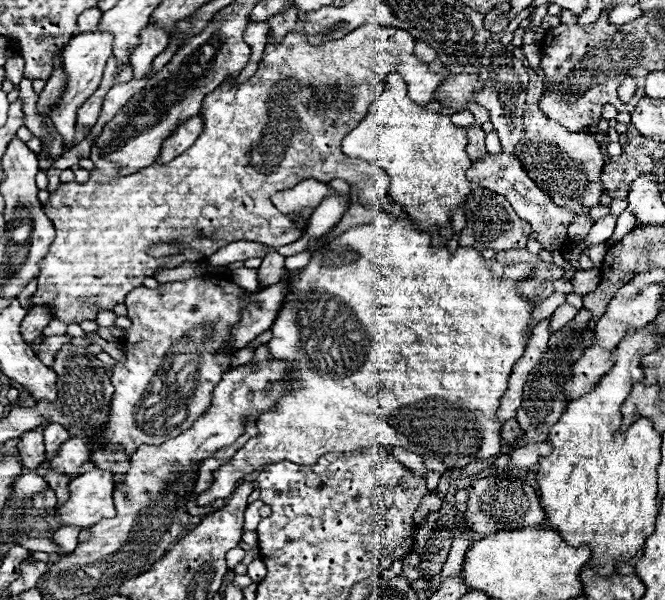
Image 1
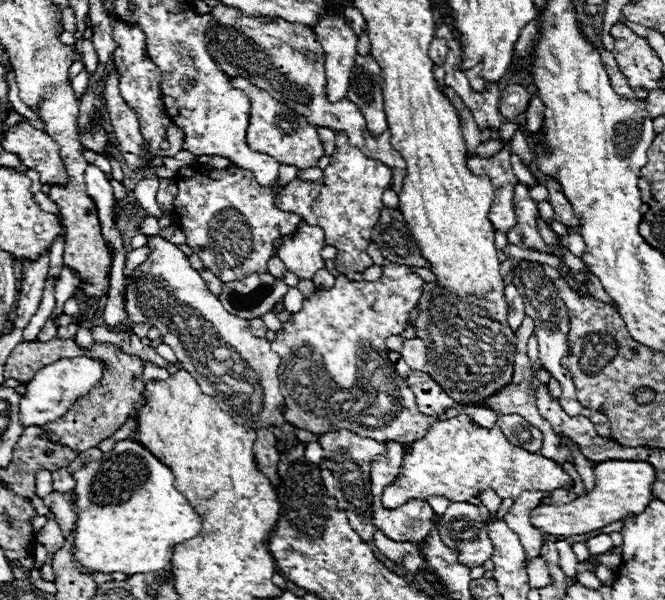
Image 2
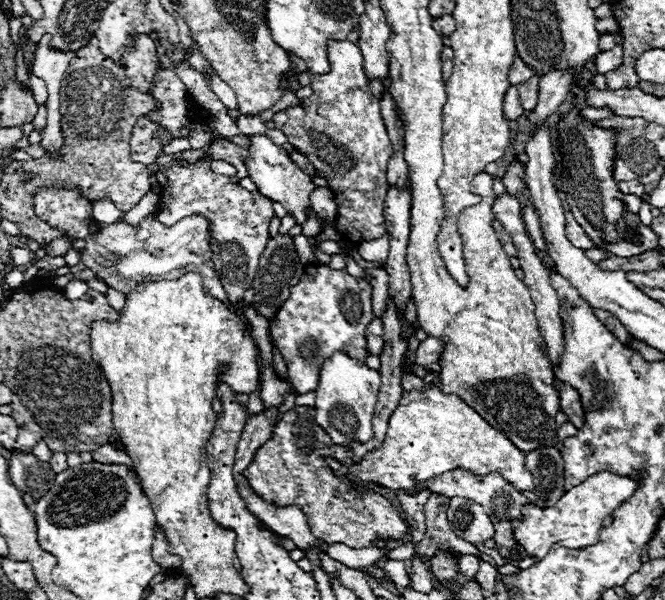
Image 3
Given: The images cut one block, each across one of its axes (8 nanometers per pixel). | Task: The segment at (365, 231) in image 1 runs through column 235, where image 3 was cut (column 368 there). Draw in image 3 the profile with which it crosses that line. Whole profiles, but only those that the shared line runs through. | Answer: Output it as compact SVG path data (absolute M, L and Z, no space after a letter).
M438 386L424 392L412 390L402 394L398 408L390 416L384 444L364 456L358 474L349 474L348 468L334 458L326 458L326 462L337 476L351 476L352 490L368 488L370 484L384 486L388 490L406 490L418 482L432 480L456 468L464 468L476 476L498 472L518 492L534 490L532 474L524 468L524 454L464 400L442 392Z

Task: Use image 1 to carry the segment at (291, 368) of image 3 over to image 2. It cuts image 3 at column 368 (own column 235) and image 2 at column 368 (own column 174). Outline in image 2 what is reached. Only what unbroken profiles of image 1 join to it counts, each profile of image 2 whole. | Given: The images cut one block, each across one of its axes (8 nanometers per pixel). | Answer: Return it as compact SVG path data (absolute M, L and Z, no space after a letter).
M388 262L384 274L376 282L354 282L344 274L338 276L330 290L316 290L304 300L300 312L292 314L290 322L282 322L282 330L272 340L272 350L280 356L280 386L284 404L282 412L290 424L308 430L312 434L332 432L336 428L348 428L360 432L360 436L372 436L374 440L404 440L410 444L424 436L428 424L434 418L424 416L416 406L414 392L398 376L392 362L388 360L386 338L402 334L408 314L414 310L422 294L422 278L416 276L408 266Z

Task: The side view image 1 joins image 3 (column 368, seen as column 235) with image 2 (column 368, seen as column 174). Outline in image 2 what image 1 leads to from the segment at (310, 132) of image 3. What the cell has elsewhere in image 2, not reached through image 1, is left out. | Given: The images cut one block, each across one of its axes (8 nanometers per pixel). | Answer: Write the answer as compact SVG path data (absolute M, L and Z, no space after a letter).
M336 132L336 150L330 156L330 164L324 168L322 178L316 182L294 178L276 196L276 206L284 212L298 214L302 220L308 220L308 224L320 224L326 234L326 244L338 250L334 258L336 270L350 276L372 266L366 248L370 244L370 232L380 218L380 208L384 208L382 194L390 180L392 170L386 164L376 162L350 146L346 132Z

